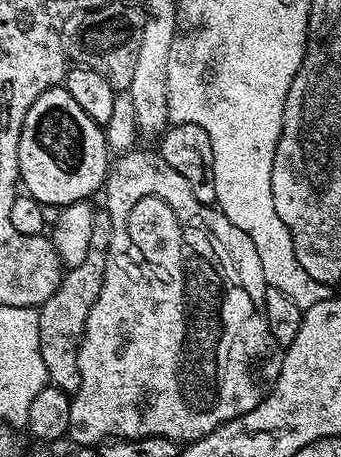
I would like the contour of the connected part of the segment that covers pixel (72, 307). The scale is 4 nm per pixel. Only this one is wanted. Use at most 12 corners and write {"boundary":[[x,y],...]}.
{"boundary":[[94,215],[86,259],[38,309],[49,382],[80,389],[78,346],[102,291],[110,215]]}

